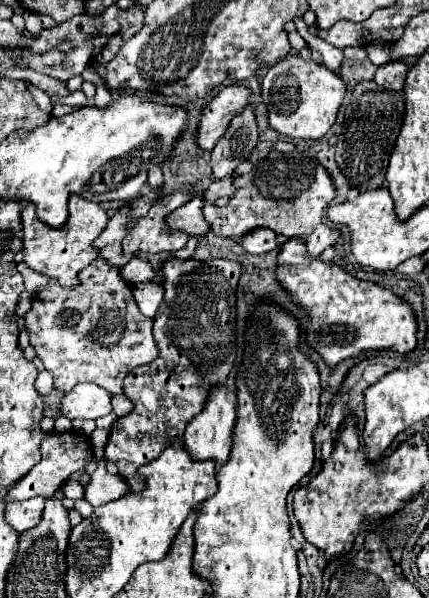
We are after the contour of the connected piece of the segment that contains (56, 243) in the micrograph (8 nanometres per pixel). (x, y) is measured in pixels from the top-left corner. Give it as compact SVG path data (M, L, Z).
M72 196L70 198L70 218L68 218L68 222L66 222L66 226L62 230L54 230L54 228L42 224L38 220L38 216L36 216L34 204L28 204L28 202L22 204L20 218L22 218L24 262L32 270L36 270L36 272L40 272L40 274L44 274L48 278L56 278L62 288L78 286L80 284L78 272L98 258L98 250L92 248L92 242L106 228L106 222L108 222L106 210L100 204L86 202L80 196Z

